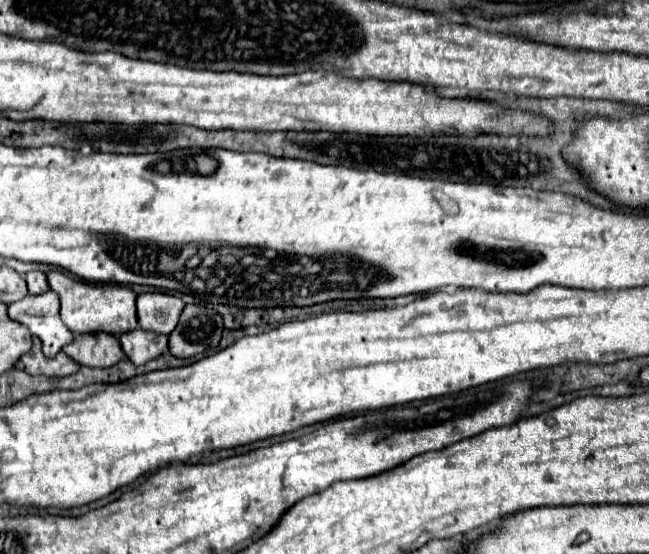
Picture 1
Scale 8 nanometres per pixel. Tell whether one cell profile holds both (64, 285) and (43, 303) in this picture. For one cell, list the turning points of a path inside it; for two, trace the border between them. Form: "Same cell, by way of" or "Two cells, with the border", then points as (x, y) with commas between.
Two cells, with the border (49, 289), (58, 293), (62, 322), (75, 335)

